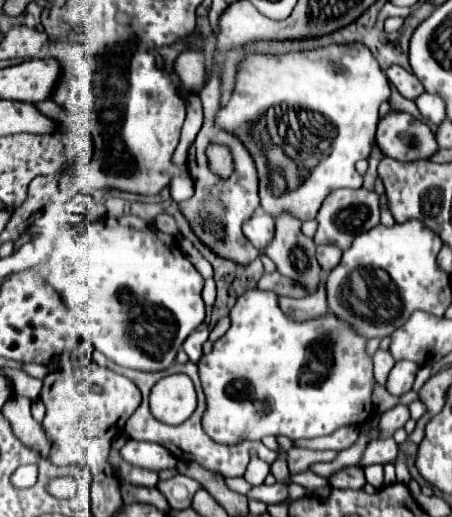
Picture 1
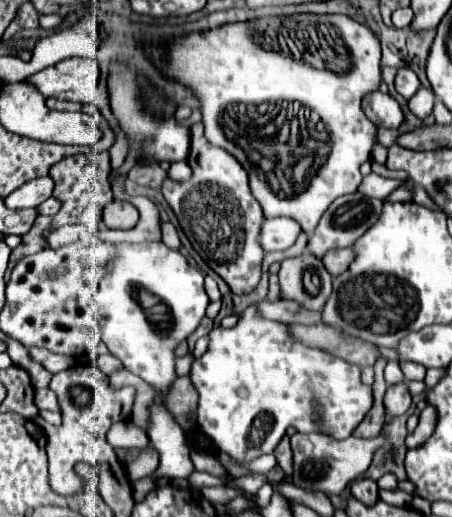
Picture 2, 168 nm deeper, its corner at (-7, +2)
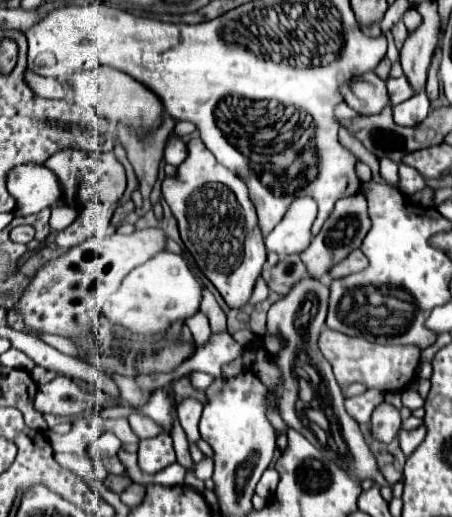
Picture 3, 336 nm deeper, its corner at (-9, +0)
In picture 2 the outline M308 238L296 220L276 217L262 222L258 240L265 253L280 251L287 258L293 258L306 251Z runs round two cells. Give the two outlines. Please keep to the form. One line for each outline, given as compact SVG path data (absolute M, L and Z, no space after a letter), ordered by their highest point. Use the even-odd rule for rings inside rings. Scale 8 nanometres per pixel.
M276 217L262 222L258 240L265 253L280 251L284 254L285 250L292 248L301 233L303 233L302 228L296 220Z
M301 233L300 236L298 236L298 239L294 242L294 245L292 245L292 248L288 248L288 250L285 250L284 255L287 258L293 258L293 256L300 256L302 252L305 252L305 248L308 242L309 236L306 236L306 233Z

